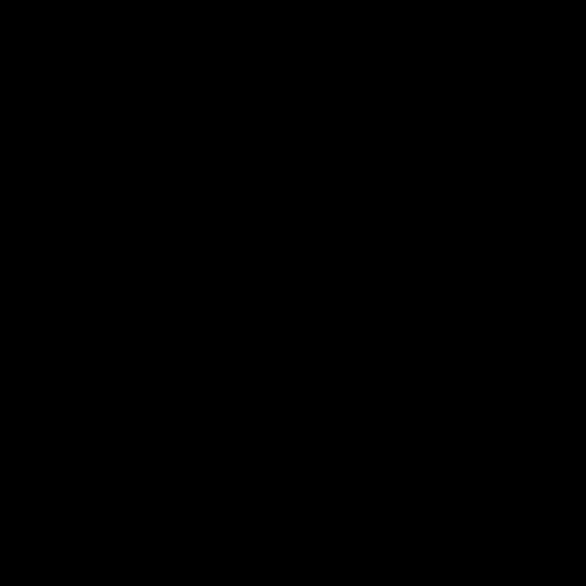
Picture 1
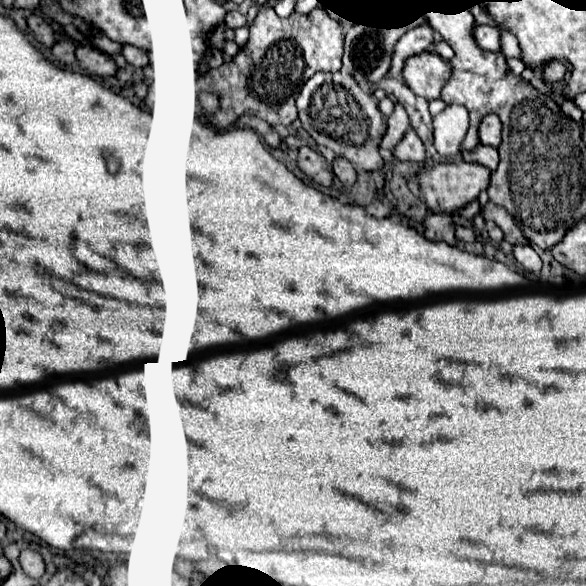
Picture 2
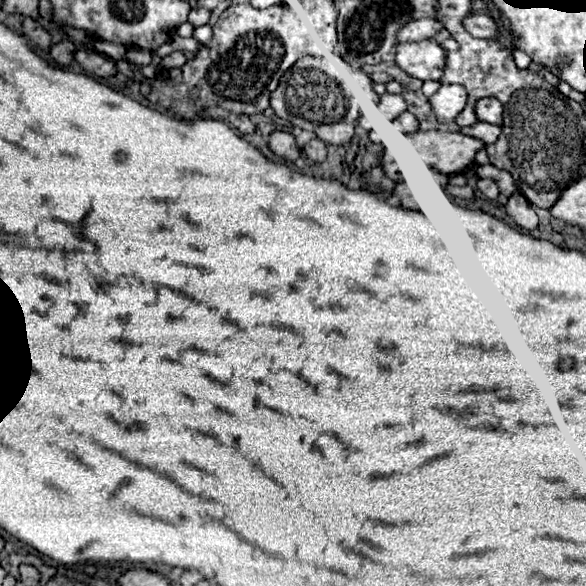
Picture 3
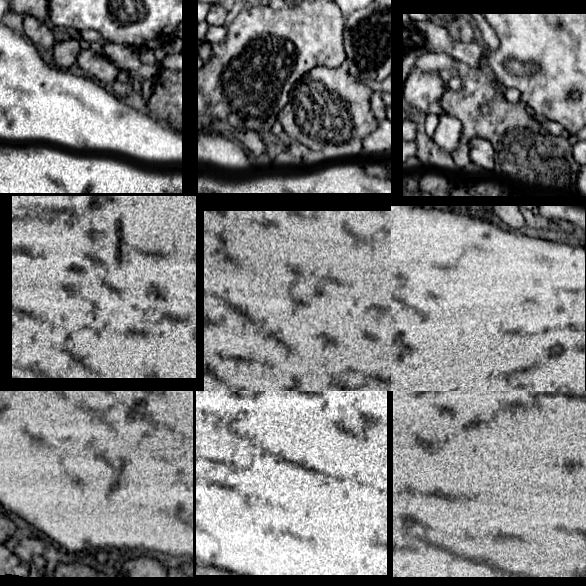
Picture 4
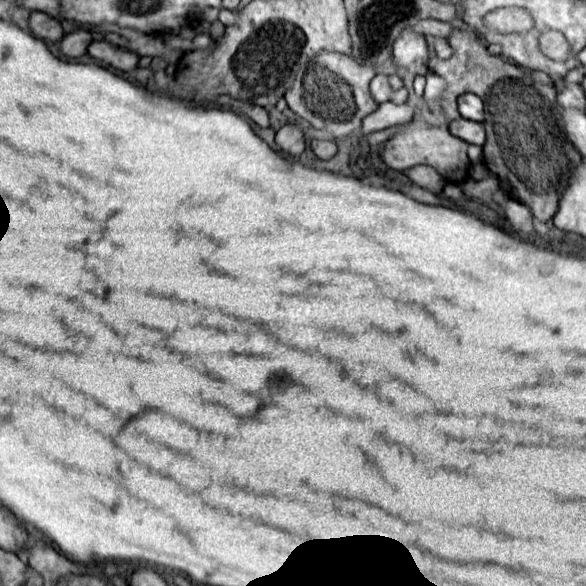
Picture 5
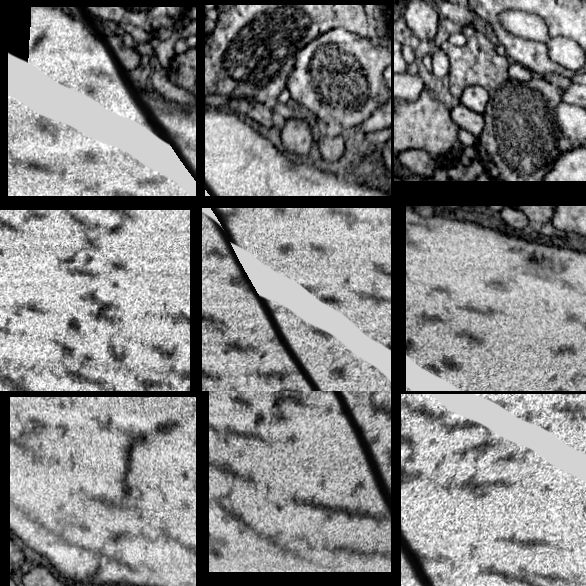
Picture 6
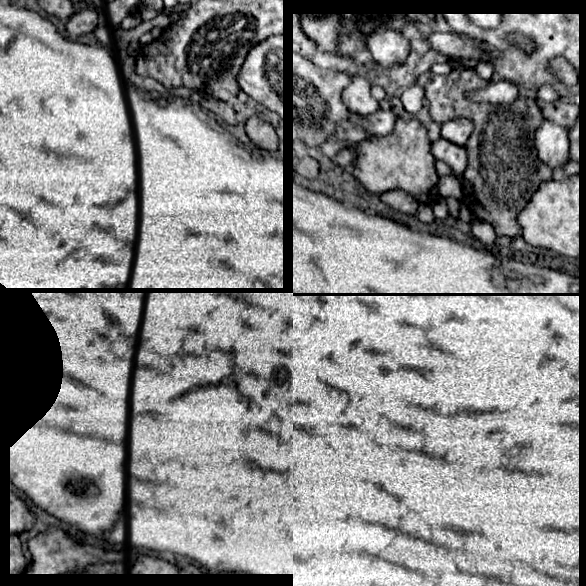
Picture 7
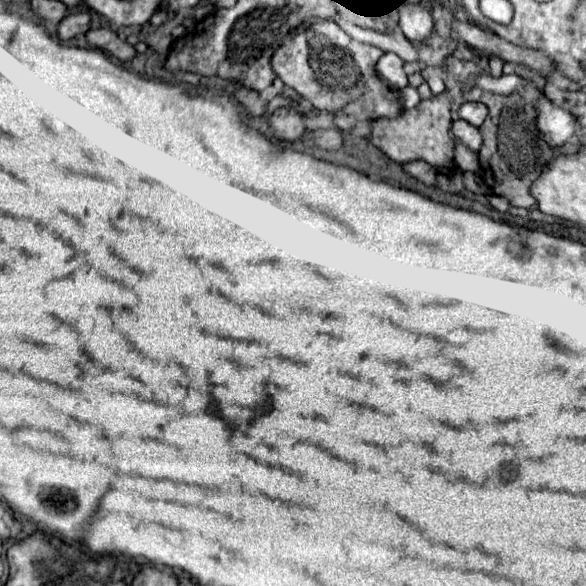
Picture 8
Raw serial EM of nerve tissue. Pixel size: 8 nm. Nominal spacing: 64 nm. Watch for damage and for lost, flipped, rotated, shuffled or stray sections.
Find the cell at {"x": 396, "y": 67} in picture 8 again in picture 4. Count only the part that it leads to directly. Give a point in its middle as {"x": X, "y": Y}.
{"x": 379, "y": 107}

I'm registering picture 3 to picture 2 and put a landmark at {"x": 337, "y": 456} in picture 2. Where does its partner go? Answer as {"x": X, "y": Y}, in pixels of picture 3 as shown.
{"x": 305, "y": 481}

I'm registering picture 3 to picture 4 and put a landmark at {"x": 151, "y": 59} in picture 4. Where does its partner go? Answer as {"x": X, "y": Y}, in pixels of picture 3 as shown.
{"x": 149, "y": 57}

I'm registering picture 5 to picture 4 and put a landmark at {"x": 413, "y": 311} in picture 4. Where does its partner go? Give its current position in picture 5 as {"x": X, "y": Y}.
{"x": 419, "y": 307}

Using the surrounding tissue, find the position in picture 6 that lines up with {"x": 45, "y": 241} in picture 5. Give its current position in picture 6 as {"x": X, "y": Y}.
{"x": 27, "y": 260}

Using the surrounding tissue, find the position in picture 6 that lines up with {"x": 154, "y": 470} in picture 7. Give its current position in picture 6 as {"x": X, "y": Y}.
{"x": 162, "y": 507}

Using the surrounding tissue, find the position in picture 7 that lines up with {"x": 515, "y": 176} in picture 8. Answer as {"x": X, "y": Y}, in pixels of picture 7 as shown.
{"x": 499, "y": 200}

